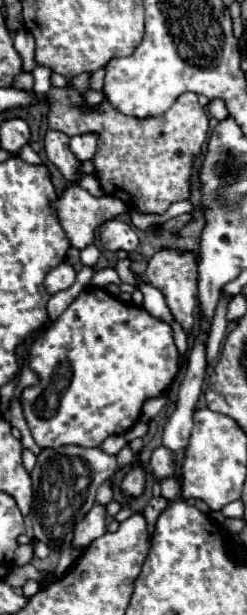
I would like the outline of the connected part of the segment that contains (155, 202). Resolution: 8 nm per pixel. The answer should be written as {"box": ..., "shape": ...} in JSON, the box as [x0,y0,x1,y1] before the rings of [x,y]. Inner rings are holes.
{"box":[48,74,208,214],"shape":[[[80,74],[80,78],[70,80],[68,88],[50,88],[48,98],[52,98],[52,106],[48,114],[48,126],[68,136],[86,134],[86,132],[98,134],[98,150],[94,154],[94,164],[96,164],[96,176],[104,188],[104,194],[116,196],[140,212],[154,212],[154,214],[164,214],[170,208],[170,204],[174,204],[176,200],[188,198],[192,160],[200,152],[208,136],[208,116],[206,116],[206,110],[200,106],[198,96],[194,92],[180,94],[178,100],[172,104],[172,108],[166,114],[156,118],[124,116],[118,110],[112,110],[108,102],[102,102],[100,106],[92,106],[90,112],[84,112],[80,110],[80,106],[84,106],[86,102],[80,96],[80,92],[88,90],[88,78],[90,74]]]}

